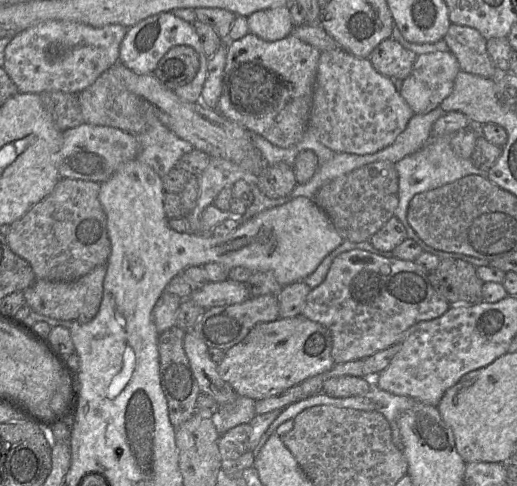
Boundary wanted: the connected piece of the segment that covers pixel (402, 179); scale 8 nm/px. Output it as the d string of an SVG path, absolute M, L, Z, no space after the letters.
M432 137L432 139L430 139L419 150L396 162L395 167L399 178L399 202L394 216L397 217L405 227L408 238L415 241L415 243L417 243L423 251L433 254L439 257L439 259L462 260L470 263L476 268L480 266L488 266L489 261L491 260L478 259L464 254L443 252L428 246L419 238L407 220L409 203L416 194L434 190L468 175L479 175L486 177L487 171L477 168L473 164L471 158L464 159L455 155L448 137Z

